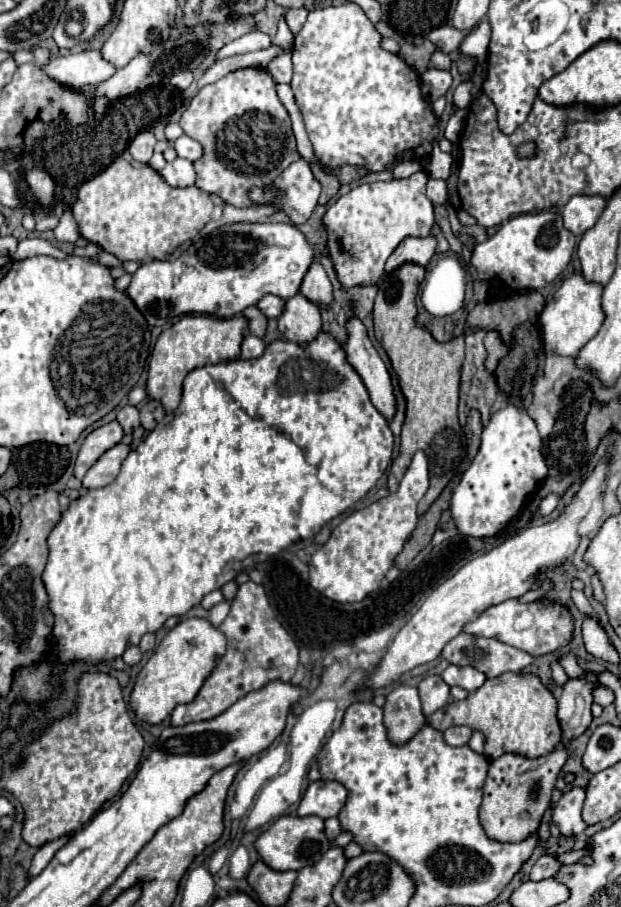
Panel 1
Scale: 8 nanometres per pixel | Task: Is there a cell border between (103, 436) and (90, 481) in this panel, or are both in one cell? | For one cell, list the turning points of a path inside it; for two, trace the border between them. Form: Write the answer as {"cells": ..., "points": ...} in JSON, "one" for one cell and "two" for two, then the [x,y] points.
{"cells":"two","points":[[81,480],[90,470],[90,467],[108,449],[121,443]]}

